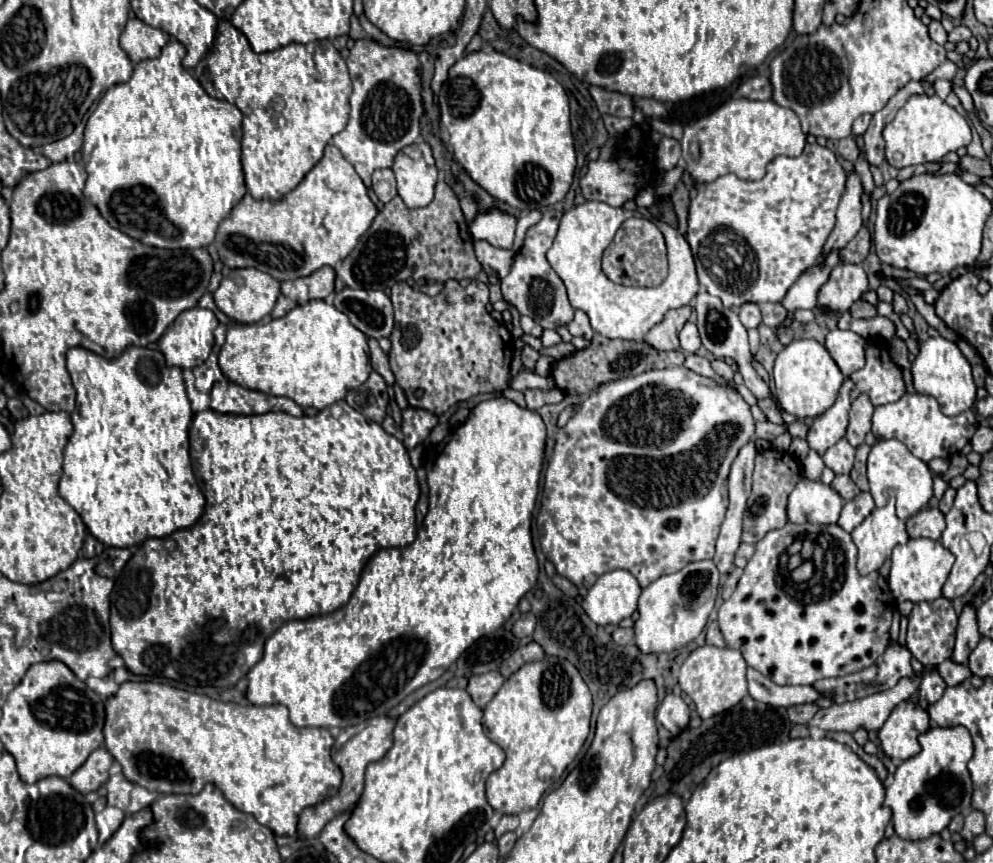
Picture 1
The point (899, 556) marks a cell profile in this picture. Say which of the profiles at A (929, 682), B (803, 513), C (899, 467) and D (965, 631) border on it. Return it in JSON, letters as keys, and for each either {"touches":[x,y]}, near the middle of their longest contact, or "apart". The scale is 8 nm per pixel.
{"A":"apart","B":"apart","C":"apart","D":"apart"}

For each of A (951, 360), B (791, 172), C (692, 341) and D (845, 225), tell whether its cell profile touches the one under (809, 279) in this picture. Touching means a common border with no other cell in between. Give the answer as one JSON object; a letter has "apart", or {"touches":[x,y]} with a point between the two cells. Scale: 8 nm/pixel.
{"A":"apart","B":{"touches":[798,279]},"C":"apart","D":{"touches":[828,254]}}

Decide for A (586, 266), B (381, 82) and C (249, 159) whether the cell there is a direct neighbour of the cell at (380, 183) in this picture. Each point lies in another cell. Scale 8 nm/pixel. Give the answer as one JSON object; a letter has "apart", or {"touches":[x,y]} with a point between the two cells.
{"A":"apart","B":{"touches":[374,170]},"C":"apart"}

